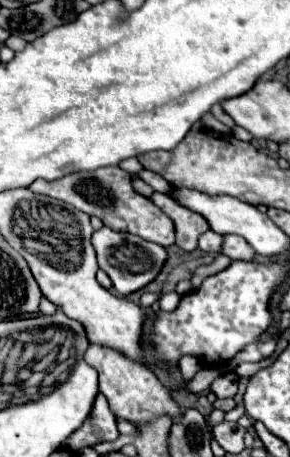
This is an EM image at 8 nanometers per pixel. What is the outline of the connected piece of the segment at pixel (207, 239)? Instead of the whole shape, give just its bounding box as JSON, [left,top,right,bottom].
[199,230,221,252]

